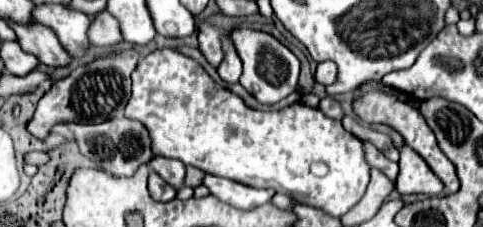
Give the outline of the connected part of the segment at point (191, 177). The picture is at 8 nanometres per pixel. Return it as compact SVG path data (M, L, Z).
M186 166L186 186L196 188L196 186L202 184L202 178L204 178L204 172L202 170L192 168L192 166Z

